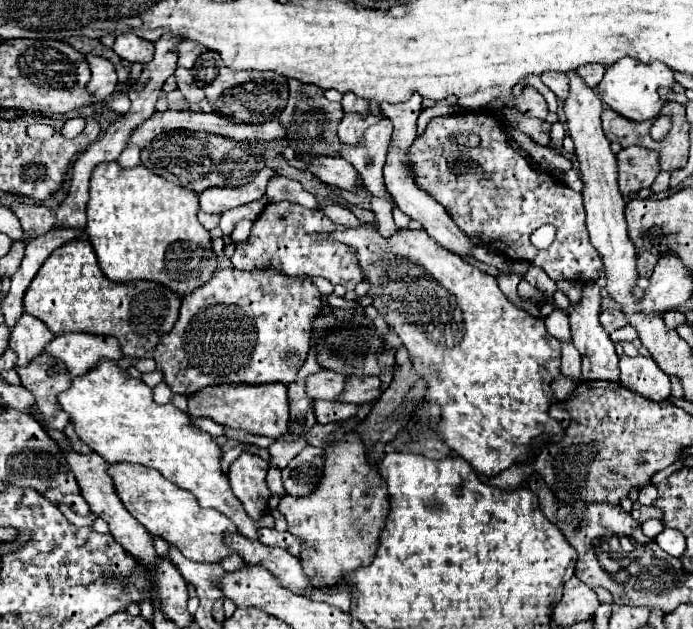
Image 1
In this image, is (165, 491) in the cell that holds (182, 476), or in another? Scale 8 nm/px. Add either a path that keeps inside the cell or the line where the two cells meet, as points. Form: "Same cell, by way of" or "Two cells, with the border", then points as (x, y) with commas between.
Two cells, with the border (120, 462), (154, 468), (167, 480), (173, 482), (173, 484), (180, 486), (183, 490), (192, 492), (199, 506), (208, 509), (212, 508), (223, 513)

